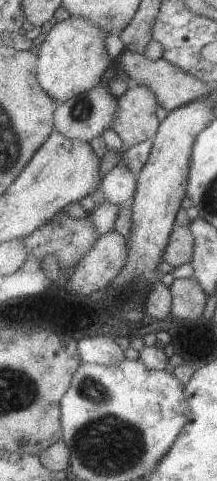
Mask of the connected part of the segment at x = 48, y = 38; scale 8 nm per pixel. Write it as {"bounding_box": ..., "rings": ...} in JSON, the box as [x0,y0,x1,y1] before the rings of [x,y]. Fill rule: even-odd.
{"bounding_box":[34,16,110,104],"rings":[[[69,16],[68,19],[55,23],[47,35],[38,39],[39,51],[34,73],[37,84],[53,104],[63,103],[100,84],[101,75],[105,73],[110,61],[103,46],[106,35],[92,25],[91,21]]]}

